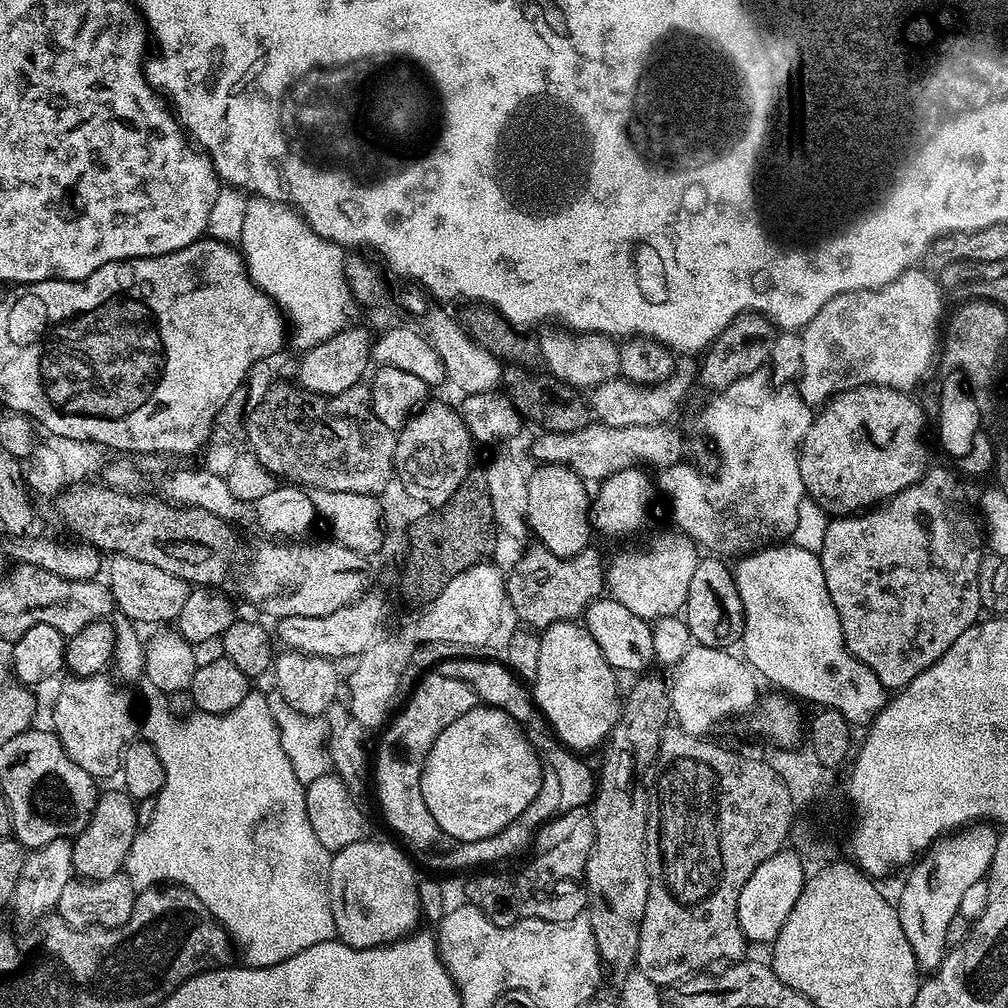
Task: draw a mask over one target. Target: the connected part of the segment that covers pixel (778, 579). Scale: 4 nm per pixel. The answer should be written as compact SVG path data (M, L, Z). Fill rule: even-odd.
M781 542L762 548L750 556L739 557L734 564L734 575L738 598L742 598L744 607L743 659L761 677L764 675L770 683L780 687L777 689L790 696L801 701L813 700L816 706L838 710L853 726L871 725L888 703L890 692L882 682L878 682L874 670L848 652L842 634L842 622L838 622L838 610L834 610L834 602L830 602L830 594L826 590L826 578L819 555L802 550L791 542Z

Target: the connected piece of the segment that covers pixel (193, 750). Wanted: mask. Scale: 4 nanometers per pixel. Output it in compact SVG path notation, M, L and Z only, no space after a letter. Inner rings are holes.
M145 679L145 680L144 680L144 681L143 681L143 684L142 684L142 686L143 686L143 687L144 687L144 716L143 716L143 712L142 712L142 719L141 719L141 720L140 720L140 721L139 721L139 724L138 724L138 732L139 732L139 735L140 735L140 736L141 736L141 737L143 737L143 739L145 739L145 740L147 740L147 742L148 742L148 744L149 744L149 745L150 745L150 746L154 746L154 750L155 750L155 751L156 751L156 753L157 753L157 754L158 754L158 758L162 758L162 766L163 766L163 767L164 767L164 769L165 769L165 770L166 770L166 782L165 782L165 783L164 783L164 785L163 785L163 786L162 786L162 790L161 790L161 791L160 791L160 792L159 792L159 794L157 794L157 795L156 795L156 797L155 797L155 799L156 799L156 802L157 802L157 809L156 809L156 810L154 810L154 816L153 816L153 821L152 821L152 822L149 822L149 823L147 823L147 825L146 825L146 827L145 827L145 828L142 828L142 829L139 829L139 831L137 831L137 833L136 833L136 837L135 837L135 838L134 838L134 846L130 846L130 854L126 854L126 862L125 862L125 863L124 863L124 866L123 866L123 869L122 869L122 872L123 872L123 875L124 875L124 876L125 876L125 877L126 877L126 879L127 879L127 881L128 881L128 883L129 883L129 884L131 884L131 885L132 885L132 887L133 887L133 889L136 889L136 890L143 890L143 889L146 889L146 888L154 888L154 887L157 887L157 886L163 886L163 885L166 885L166 884L179 884L179 885L180 885L180 887L181 887L181 888L185 888L185 889L186 889L186 890L190 890L190 891L191 891L191 892L192 892L192 893L193 893L193 894L194 894L194 895L195 895L195 896L196 896L196 897L198 897L198 899L199 899L199 900L200 900L200 901L201 901L201 902L202 902L202 906L206 906L206 910L210 910L210 914L211 914L211 915L212 915L212 916L213 916L213 918L215 918L215 919L216 919L216 921L218 921L218 922L219 922L219 923L220 923L220 924L221 924L221 926L223 926L223 928L224 928L224 929L226 929L226 930L227 930L227 932L228 932L228 935L229 935L229 937L230 937L230 939L231 939L231 941L232 941L232 943L233 943L233 945L235 945L235 947L236 947L236 948L237 948L237 949L238 949L238 952L239 952L239 955L240 955L240 952L241 952L241 954L242 954L242 955L244 955L244 960L243 960L243 963L244 963L244 964L245 964L245 965L247 965L247 967L249 967L249 968L269 968L269 967L270 967L270 966L274 966L274 965L275 965L275 964L277 964L277 963L278 963L278 962L286 962L286 961L287 961L287 960L289 960L289 959L290 959L290 958L294 958L294 954L302 954L302 950L310 950L310 946L318 946L318 942L326 942L326 941L327 941L327 940L335 940L335 939L337 939L337 935L336 935L336 927L335 927L335 926L334 926L334 914L333 914L333 913L332 913L332 907L331 907L331 906L330 906L330 898L329 898L329 897L328 897L328 882L327 882L327 878L328 878L328 867L329 867L329 866L331 866L331 864L332 864L332 857L333 857L333 853L331 853L331 852L329 852L329 850L328 850L328 848L327 848L327 847L326 847L326 846L322 846L322 842L318 842L318 834L314 834L314 830L313 830L313 829L312 829L312 827L311 827L311 826L310 826L310 818L309 818L309 817L308 817L308 815L307 815L307 814L306 814L306 798L305 798L305 797L304 797L304 790L305 790L305 785L303 785L303 784L300 784L300 783L299 783L299 782L298 782L298 776L297 776L297 775L296 775L296 774L294 774L294 766L290 766L290 758L286 758L286 750L282 750L282 742L281 742L281 741L280 741L280 731L279 731L279 730L278 730L278 726L277 726L277 725L276 725L276 723L275 723L275 722L274 722L274 714L270 714L270 706L269 706L269 705L268 705L268 696L267 696L267 695L265 695L265 693L263 693L263 694L262 694L262 693L260 693L260 692L256 692L256 690L252 690L252 691L249 691L249 694L248 694L248 696L247 696L247 697L246 697L246 698L244 698L244 699L243 699L243 700L242 700L242 702L240 702L240 703L239 703L239 704L238 704L238 706L236 706L236 707L235 707L235 708L234 708L234 710L230 710L230 711L229 711L229 712L227 712L227 713L226 713L226 714L206 714L206 713L205 713L205 712L197 712L197 711L194 711L194 712L192 712L192 713L191 713L191 714L188 714L188 715L185 715L185 716L184 716L184 717L183 717L183 718L178 718L178 716L177 716L177 713L175 713L175 712L172 712L172 710L171 710L171 706L170 706L170 702L169 702L169 701L168 701L168 698L169 698L169 693L167 693L167 692L163 692L163 691L162 691L162 690L158 690L158 686L154 686L154 682L150 682L150 681L149 681L149 680L147 680L147 679Z

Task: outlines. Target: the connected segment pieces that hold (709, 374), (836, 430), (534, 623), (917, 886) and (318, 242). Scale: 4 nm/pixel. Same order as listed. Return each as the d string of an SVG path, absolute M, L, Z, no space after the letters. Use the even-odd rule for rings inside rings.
M744 312L741 316L735 316L726 330L722 330L722 334L718 334L715 342L709 344L703 353L704 365L700 372L698 368L698 384L715 394L738 382L738 378L757 375L761 371L760 367L763 364L765 367L771 361L777 335L776 325L761 312Z
M881 384L858 386L831 397L813 415L810 430L800 444L800 469L807 499L814 501L829 517L854 516L918 482L930 461L924 449L924 412L912 398L907 392Z
M536 542L520 556L516 569L507 577L507 603L516 611L521 625L532 630L543 630L563 620L579 621L584 611L606 592L606 560L595 546L583 548L570 559L550 554Z
M976 824L970 829L950 834L938 840L923 853L915 864L909 869L910 874L897 899L897 912L899 921L902 922L903 933L914 952L917 967L926 972L936 971L946 955L946 933L950 920L959 913L960 902L964 891L971 884L983 881L988 868L992 865L994 850L997 846L997 831L989 825Z
M254 194L246 202L238 246L248 276L283 310L291 324L291 345L293 342L300 352L308 351L351 323L354 297L345 276L345 249L322 239L283 201Z

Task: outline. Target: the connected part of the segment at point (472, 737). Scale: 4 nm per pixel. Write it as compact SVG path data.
M489 706L472 708L462 714L458 722L450 722L450 726L438 734L432 753L426 758L420 779L426 810L434 814L434 822L438 822L441 833L445 837L453 836L453 841L473 844L490 838L509 826L514 818L518 818L534 801L540 788L545 787L546 780L540 764L541 753L533 748L525 735L525 729L506 712Z

